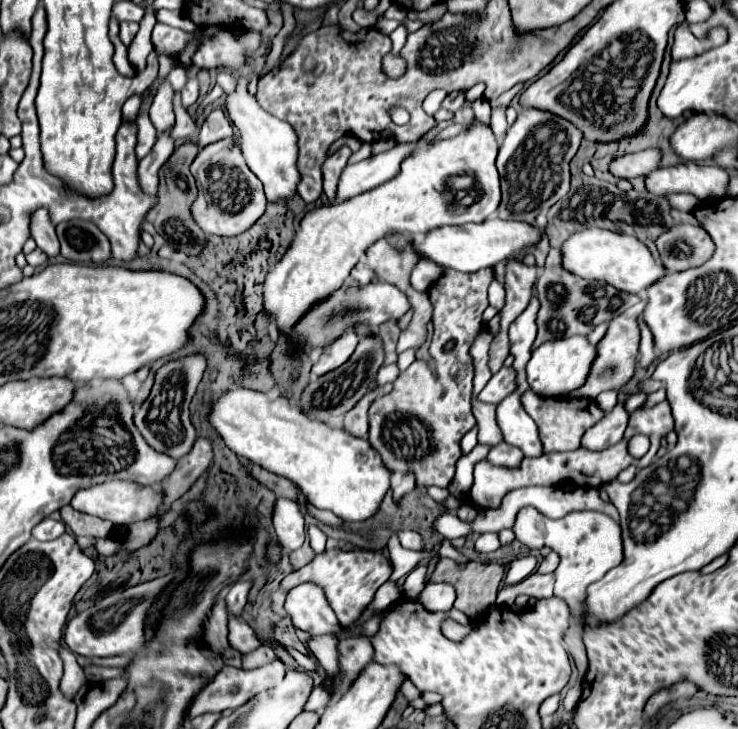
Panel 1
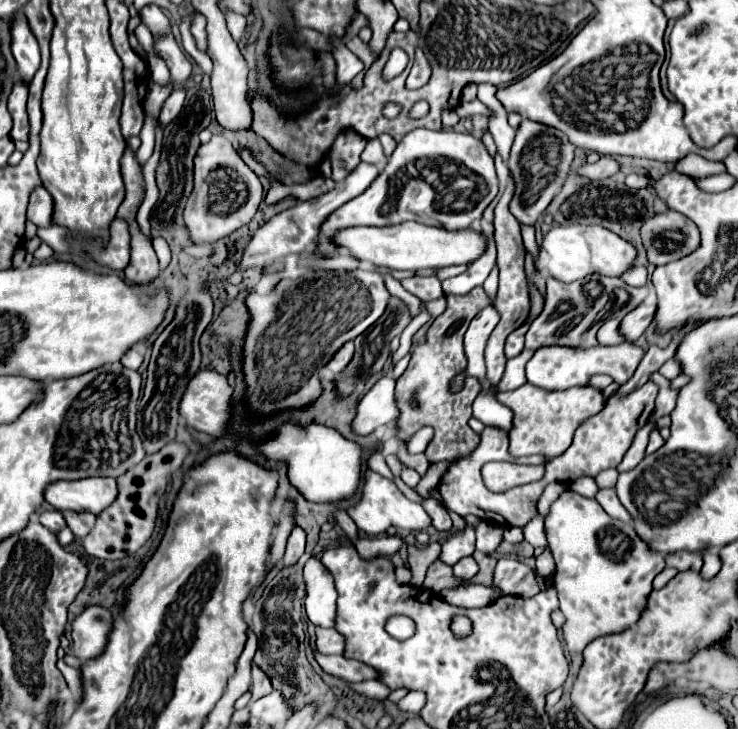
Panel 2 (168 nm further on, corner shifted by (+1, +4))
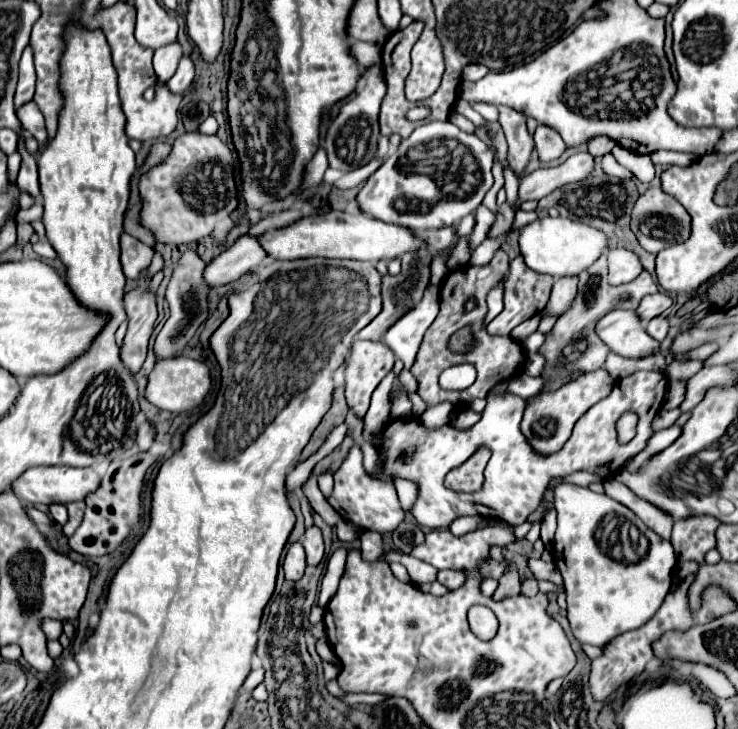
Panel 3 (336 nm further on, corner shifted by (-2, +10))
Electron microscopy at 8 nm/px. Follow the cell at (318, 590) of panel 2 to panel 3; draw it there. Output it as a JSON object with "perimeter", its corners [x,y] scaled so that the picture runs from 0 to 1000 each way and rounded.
{"perimeter":[[[419,722],[413,727],[413,735],[411,735],[411,752],[413,752],[413,760],[416,760],[416,771],[421,774],[432,774],[435,765],[438,765],[438,733],[430,722]]]}

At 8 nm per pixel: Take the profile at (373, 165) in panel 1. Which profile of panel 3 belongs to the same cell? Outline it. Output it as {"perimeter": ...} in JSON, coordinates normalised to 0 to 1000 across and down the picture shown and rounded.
{"perimeter":[[[329,324],[278,365],[275,381],[280,395],[286,398],[291,392],[302,392],[316,384],[324,384],[327,379],[332,379],[335,373],[340,373],[343,368],[348,368],[362,357],[364,351],[362,346],[356,346],[348,326]]]}

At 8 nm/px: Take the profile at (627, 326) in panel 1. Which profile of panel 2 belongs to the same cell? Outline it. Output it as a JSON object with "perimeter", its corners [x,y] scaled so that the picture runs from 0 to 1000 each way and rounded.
{"perimeter":[[[883,406],[843,436],[840,458],[846,458],[848,469],[862,469],[873,458],[873,453],[881,447],[886,436],[886,425],[889,425],[889,412]]]}

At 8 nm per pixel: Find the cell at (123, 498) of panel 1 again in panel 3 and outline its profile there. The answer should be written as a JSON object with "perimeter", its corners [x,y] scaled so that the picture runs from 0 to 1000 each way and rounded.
{"perimeter":[[[53,639],[53,642],[39,642],[20,658],[15,667],[18,678],[26,680],[26,686],[39,689],[39,691],[75,691],[75,689],[102,689],[102,686],[115,686],[115,680],[126,672],[134,669],[137,653],[123,645],[123,642],[96,642],[96,639]]]}

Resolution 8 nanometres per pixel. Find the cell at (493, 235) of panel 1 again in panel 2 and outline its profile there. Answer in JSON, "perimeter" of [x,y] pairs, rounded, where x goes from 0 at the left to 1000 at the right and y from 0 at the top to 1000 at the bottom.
{"perimeter":[[[545,305],[520,313],[482,310],[469,313],[455,324],[455,335],[477,343],[482,354],[496,362],[523,365],[534,370],[566,370],[566,368],[599,368],[618,362],[640,362],[648,357],[659,340],[661,326],[650,313],[634,316],[604,316],[599,310],[575,310],[566,305]]]}

